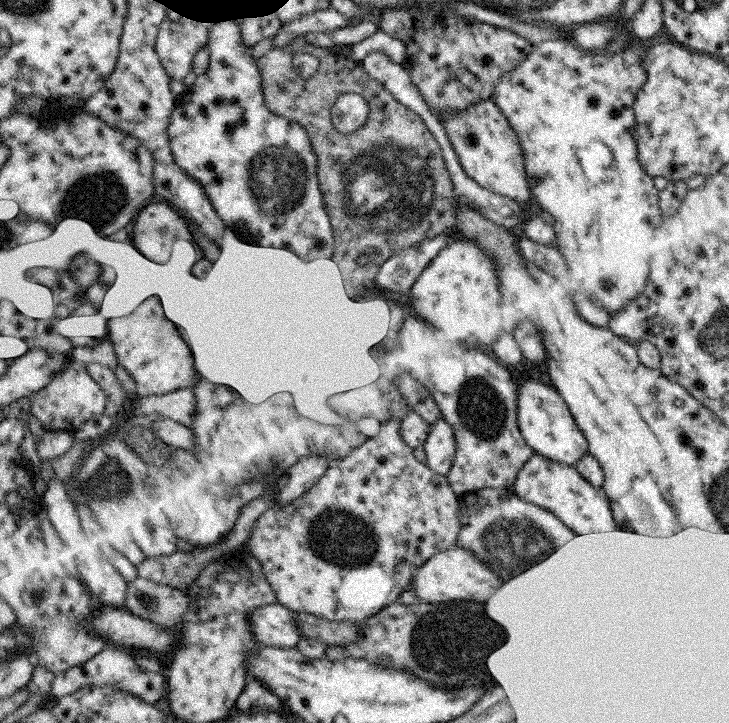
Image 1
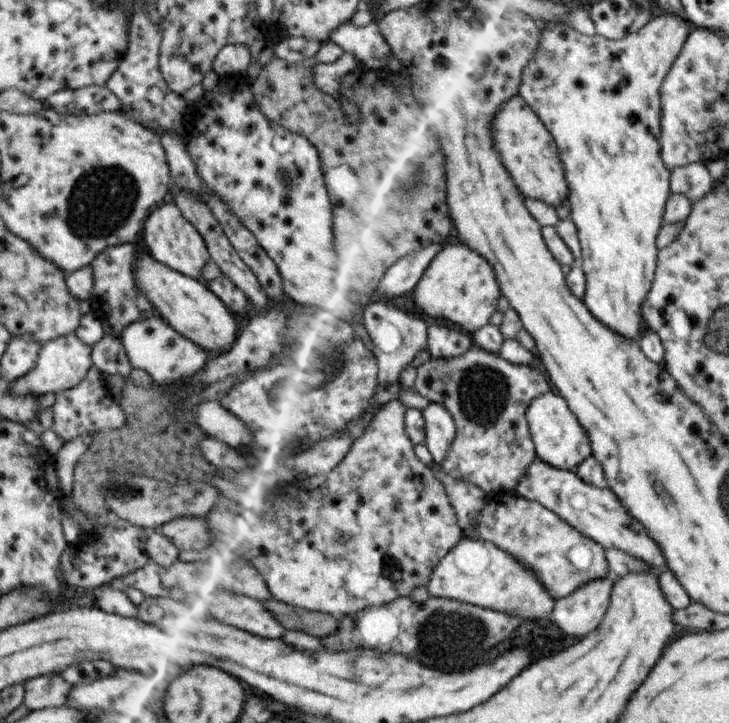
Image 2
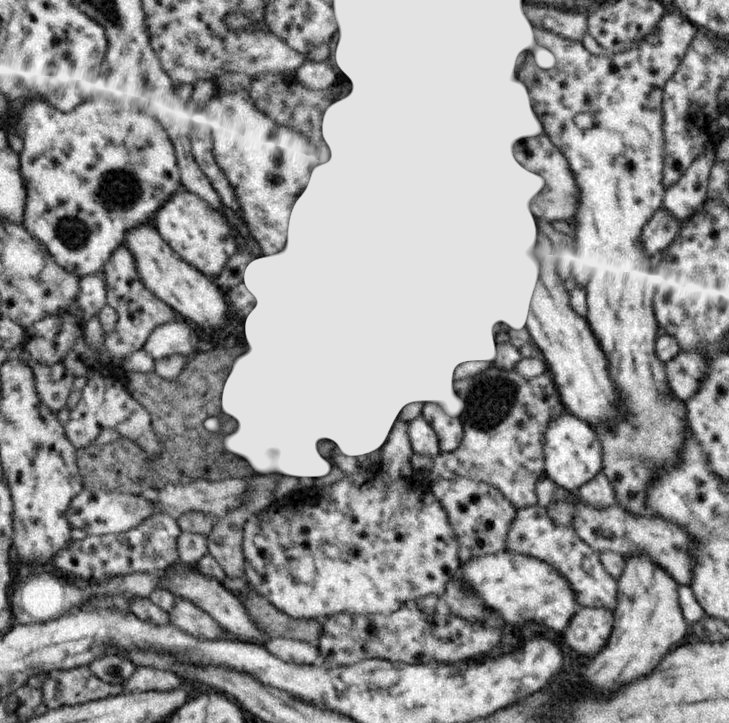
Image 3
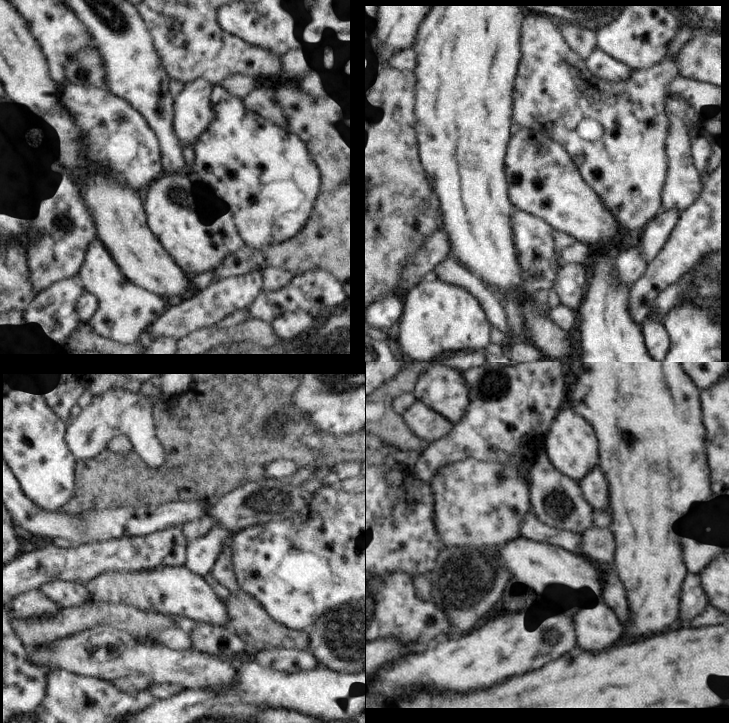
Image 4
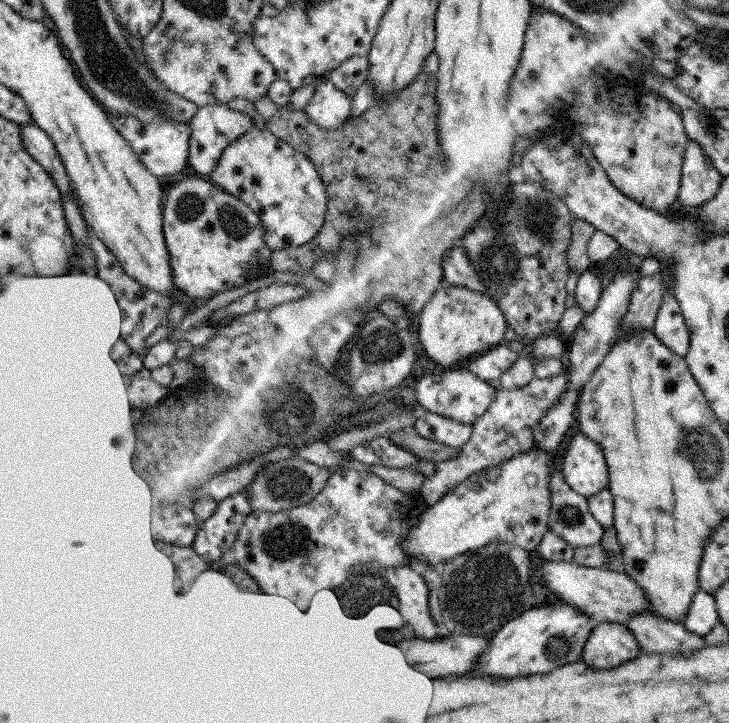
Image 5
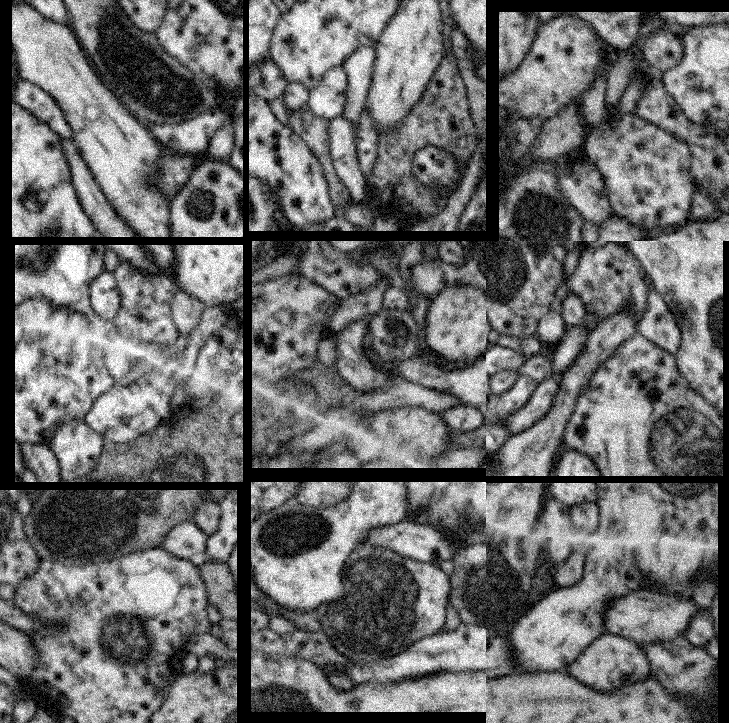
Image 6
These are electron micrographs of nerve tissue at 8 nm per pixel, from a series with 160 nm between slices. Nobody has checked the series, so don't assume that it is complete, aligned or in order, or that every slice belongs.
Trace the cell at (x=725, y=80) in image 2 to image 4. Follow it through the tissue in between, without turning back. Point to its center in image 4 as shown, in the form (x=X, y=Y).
(x=684, y=185)

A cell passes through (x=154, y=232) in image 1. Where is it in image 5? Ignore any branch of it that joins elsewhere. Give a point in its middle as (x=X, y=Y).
(x=217, y=243)

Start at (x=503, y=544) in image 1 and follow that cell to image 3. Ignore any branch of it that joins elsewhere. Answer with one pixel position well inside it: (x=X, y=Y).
(x=533, y=535)

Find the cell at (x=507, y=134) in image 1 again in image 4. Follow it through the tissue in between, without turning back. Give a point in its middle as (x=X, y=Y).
(x=542, y=181)

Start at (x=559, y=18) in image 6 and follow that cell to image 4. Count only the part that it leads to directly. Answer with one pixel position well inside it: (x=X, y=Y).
(x=627, y=167)

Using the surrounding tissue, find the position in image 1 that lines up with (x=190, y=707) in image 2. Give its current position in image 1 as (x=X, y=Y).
(x=194, y=711)

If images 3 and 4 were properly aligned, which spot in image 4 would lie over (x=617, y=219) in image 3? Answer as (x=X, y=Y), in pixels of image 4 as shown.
(x=614, y=226)

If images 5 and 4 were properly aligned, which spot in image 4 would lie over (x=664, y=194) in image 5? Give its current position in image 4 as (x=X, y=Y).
(x=650, y=203)

